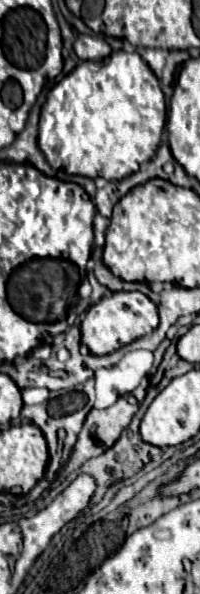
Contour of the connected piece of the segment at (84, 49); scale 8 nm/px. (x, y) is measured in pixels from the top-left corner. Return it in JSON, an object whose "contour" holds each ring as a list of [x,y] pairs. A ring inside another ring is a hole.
{"contour":[[[78,34],[77,41],[73,45],[75,53],[79,59],[83,61],[97,61],[97,59],[105,59],[111,53],[109,43],[104,37],[97,34]]]}

